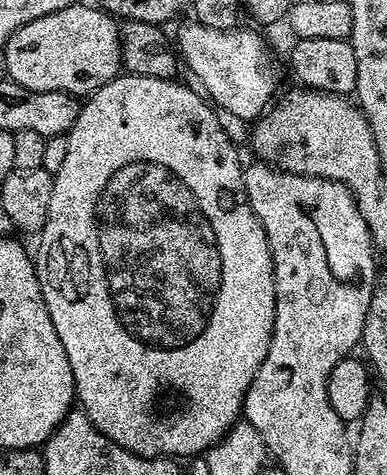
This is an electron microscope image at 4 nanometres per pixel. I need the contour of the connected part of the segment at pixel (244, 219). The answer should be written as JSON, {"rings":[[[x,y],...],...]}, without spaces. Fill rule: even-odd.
{"rings":[[[120,73],[114,79],[109,80],[92,91],[89,98],[80,106],[79,116],[71,130],[67,132],[69,150],[65,157],[65,165],[53,181],[53,197],[49,197],[49,217],[45,221],[39,239],[39,255],[37,251],[37,270],[39,272],[39,284],[41,293],[45,297],[45,305],[49,309],[49,317],[53,317],[53,329],[57,329],[57,337],[61,337],[61,345],[65,345],[65,357],[69,357],[69,369],[73,369],[73,381],[75,382],[75,398],[78,406],[93,421],[93,425],[109,441],[121,445],[126,451],[132,451],[134,455],[143,455],[146,459],[157,459],[160,457],[199,457],[208,449],[215,446],[227,430],[240,418],[243,409],[243,398],[257,373],[261,369],[261,361],[265,361],[265,353],[271,344],[271,334],[275,328],[275,266],[269,249],[269,241],[265,237],[265,229],[261,221],[253,213],[253,209],[247,200],[245,185],[243,184],[243,167],[239,163],[239,155],[236,144],[221,129],[221,121],[216,108],[194,86],[186,87],[175,79],[162,79],[161,77],[141,77],[140,75],[129,75]]]}

